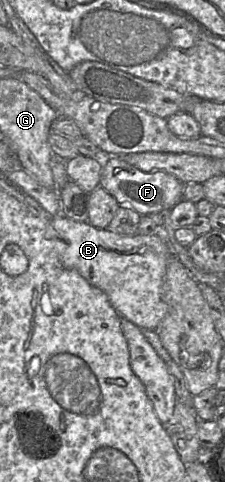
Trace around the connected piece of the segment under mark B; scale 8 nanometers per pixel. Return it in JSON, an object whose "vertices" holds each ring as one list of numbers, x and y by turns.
{"vertices":[[62,214,53,216,51,222,57,236,65,242,63,266,76,270,91,285,101,289,122,318,141,329,157,330,167,313,162,285,170,258,170,250,161,236,157,232,124,236,108,227,96,228,89,222,75,221]]}

